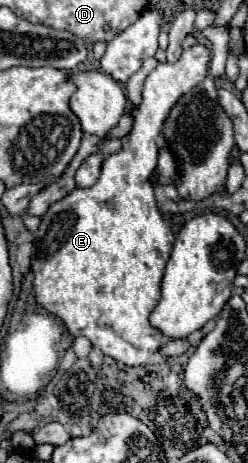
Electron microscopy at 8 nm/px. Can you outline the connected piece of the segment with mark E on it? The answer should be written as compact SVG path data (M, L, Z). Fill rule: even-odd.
M195 45L193 49L183 51L177 63L159 61L143 83L141 103L129 109L133 119L131 131L121 139L121 149L103 159L97 183L87 189L77 187L67 197L53 203L41 217L41 225L33 239L31 271L37 305L57 315L65 323L71 337L81 335L89 339L93 347L103 351L103 355L129 367L145 365L151 353L157 353L165 341L165 337L149 325L149 313L155 309L161 297L159 287L175 241L173 231L163 221L155 205L153 183L149 181L157 163L157 139L161 135L161 125L177 99L197 87L207 73L209 49L205 45Z

